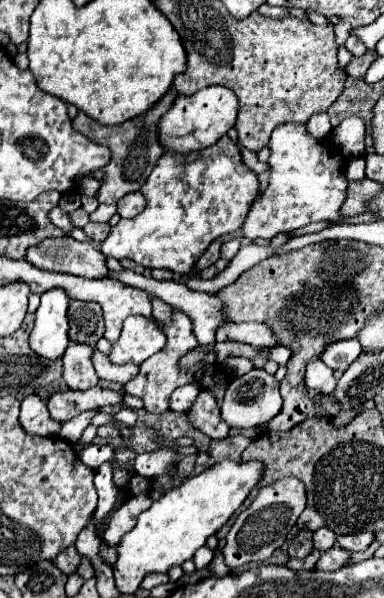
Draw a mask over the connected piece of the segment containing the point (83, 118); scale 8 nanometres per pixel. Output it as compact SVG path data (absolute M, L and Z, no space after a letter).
M170 90L146 114L140 114L140 116L136 116L132 120L126 120L122 124L116 124L116 126L102 126L100 122L92 120L84 112L78 112L78 116L74 118L74 128L78 132L88 136L96 144L106 146L112 154L110 162L104 168L94 170L90 174L92 178L96 178L100 182L100 190L98 190L98 196L96 196L98 198L98 208L90 214L92 222L108 222L116 214L116 202L124 194L140 190L142 184L146 182L146 178L150 176L150 172L156 166L158 158L164 154L164 148L162 148L160 136L158 136L158 122L170 110L170 106L174 104L174 98L176 98L176 94Z

